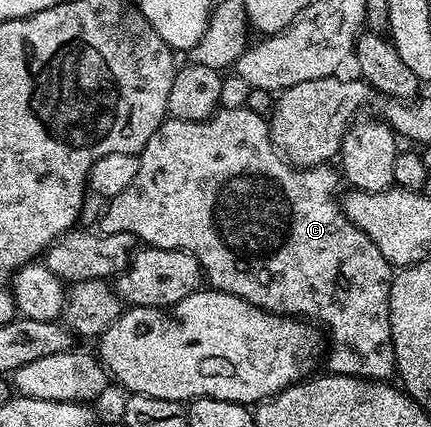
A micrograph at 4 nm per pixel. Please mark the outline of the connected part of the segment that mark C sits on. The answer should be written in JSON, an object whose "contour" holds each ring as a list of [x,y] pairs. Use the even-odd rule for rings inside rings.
{"contour":[[[246,106],[241,108],[229,108],[215,113],[209,120],[177,120],[164,119],[163,124],[149,138],[149,142],[143,151],[138,153],[139,169],[133,182],[119,196],[110,197],[107,213],[100,218],[98,227],[109,234],[129,234],[136,241],[153,248],[176,248],[182,252],[191,252],[199,259],[204,273],[219,272],[219,280],[222,287],[229,294],[241,298],[258,308],[264,308],[266,312],[277,312],[281,316],[294,316],[308,322],[314,322],[324,333],[331,335],[331,349],[326,349],[325,360],[332,373],[337,376],[359,376],[362,380],[390,381],[396,375],[395,351],[391,341],[391,323],[389,322],[389,290],[393,279],[393,265],[387,261],[385,254],[377,250],[377,242],[365,234],[365,230],[358,228],[343,212],[340,197],[335,197],[335,191],[341,185],[341,176],[334,167],[320,166],[318,168],[294,168],[285,159],[282,152],[271,141],[271,125],[264,117],[253,113]],[[251,160],[263,160],[263,212],[255,212],[255,200],[251,196],[239,196],[238,176],[251,168]],[[279,232],[279,244],[271,244],[275,235]],[[258,240],[264,240],[267,245],[255,244]]]}

